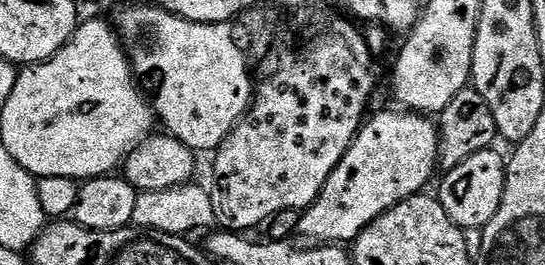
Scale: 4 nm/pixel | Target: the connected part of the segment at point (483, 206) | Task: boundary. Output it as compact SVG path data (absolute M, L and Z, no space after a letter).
M488 148L464 159L460 167L456 167L451 173L441 178L442 186L436 190L438 202L444 207L448 219L452 219L452 223L456 223L463 231L485 229L502 202L506 186L507 158L494 152L493 148Z

